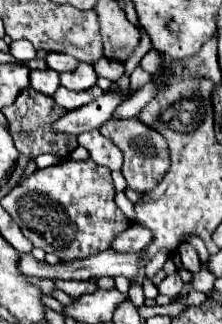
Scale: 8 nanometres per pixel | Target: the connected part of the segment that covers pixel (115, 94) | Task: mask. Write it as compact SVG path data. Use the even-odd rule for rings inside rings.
M113 85L109 91L105 91L105 95L101 95L101 99L95 99L93 103L87 103L77 111L69 111L53 127L55 131L73 133L73 135L99 129L105 121L113 117L113 111L117 109L117 105L121 105L131 93L133 93L131 89L119 89L117 85ZM121 95L125 95L125 99L121 99Z

